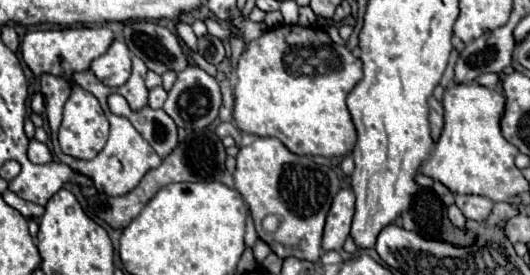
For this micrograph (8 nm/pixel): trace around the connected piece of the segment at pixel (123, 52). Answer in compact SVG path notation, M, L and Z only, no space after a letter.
M115 40L103 56L93 60L91 72L111 88L123 86L131 76L131 54L127 44Z

